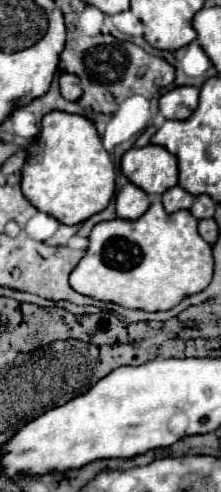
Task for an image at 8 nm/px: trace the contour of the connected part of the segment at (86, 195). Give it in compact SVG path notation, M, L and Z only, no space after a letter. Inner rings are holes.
M49 112L43 118L41 136L29 150L21 186L25 198L37 210L57 218L61 224L81 224L105 210L115 194L115 166L93 122L79 114Z

